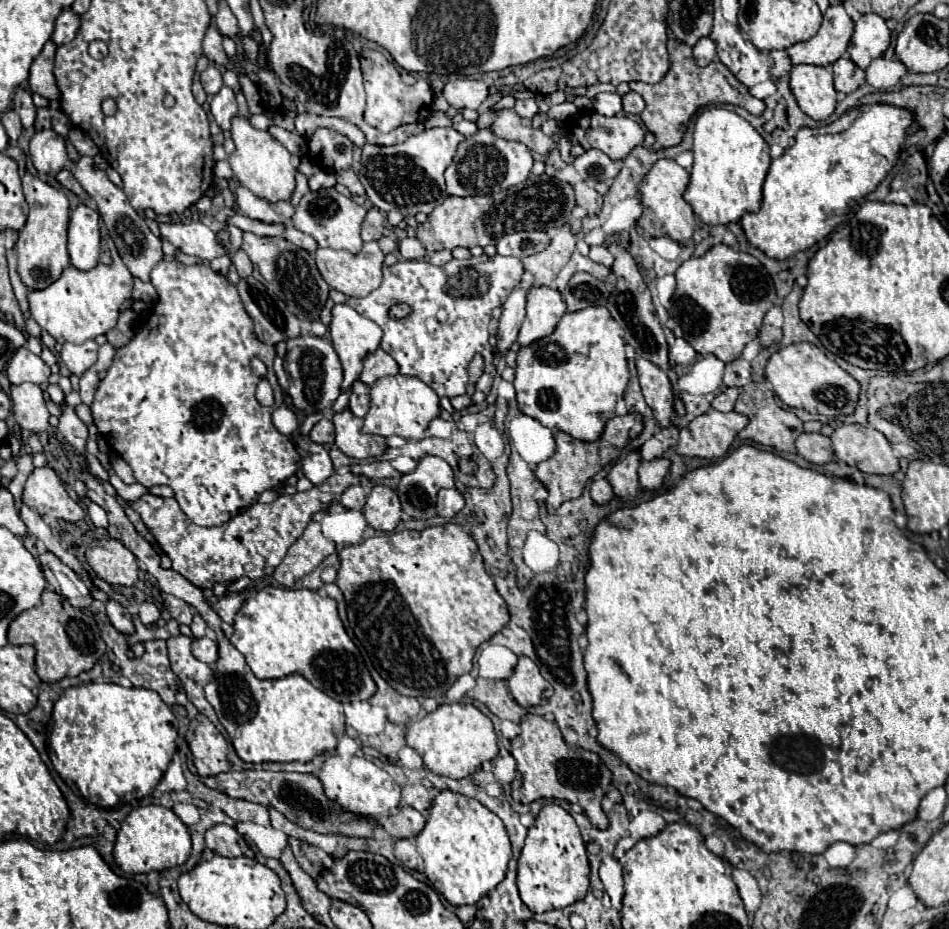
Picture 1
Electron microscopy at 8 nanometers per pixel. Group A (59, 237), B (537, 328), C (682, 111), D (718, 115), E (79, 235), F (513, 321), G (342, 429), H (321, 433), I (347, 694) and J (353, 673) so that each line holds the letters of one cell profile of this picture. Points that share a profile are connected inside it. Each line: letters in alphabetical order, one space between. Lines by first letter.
A
B
C
D
E
F
G
H
I J

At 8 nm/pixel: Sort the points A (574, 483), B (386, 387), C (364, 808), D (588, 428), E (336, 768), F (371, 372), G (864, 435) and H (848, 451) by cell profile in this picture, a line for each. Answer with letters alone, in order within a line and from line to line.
A
B
C E
D
F
G H

